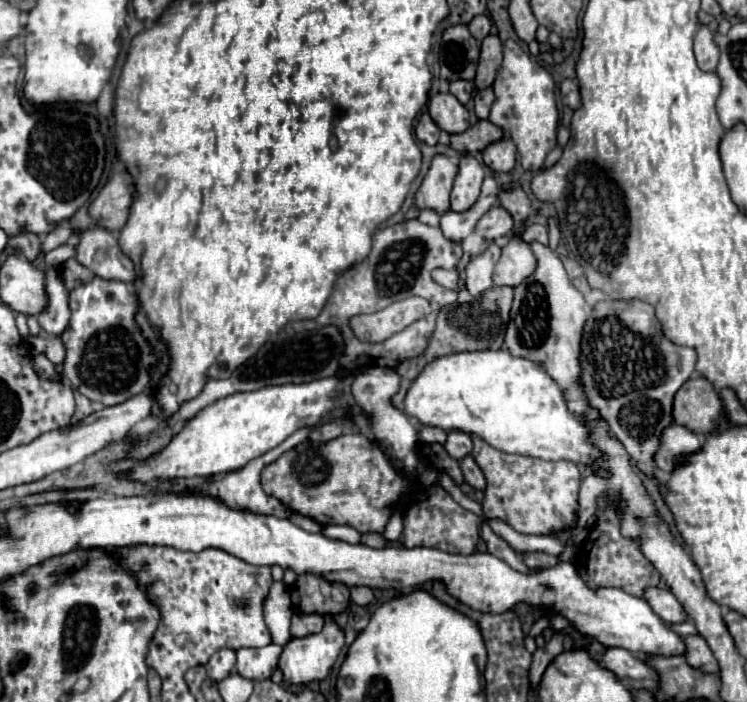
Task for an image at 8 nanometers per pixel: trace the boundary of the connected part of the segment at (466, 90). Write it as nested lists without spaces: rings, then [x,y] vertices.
[[[453,80],[449,82],[451,84],[451,94],[461,102],[461,104],[467,104],[471,94],[473,94],[473,82],[471,80]]]

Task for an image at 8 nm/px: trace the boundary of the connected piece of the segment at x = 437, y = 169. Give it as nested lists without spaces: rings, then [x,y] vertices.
[[[437,154],[431,162],[421,188],[415,194],[415,204],[419,208],[433,208],[443,214],[449,208],[449,192],[455,180],[457,166],[443,154]]]

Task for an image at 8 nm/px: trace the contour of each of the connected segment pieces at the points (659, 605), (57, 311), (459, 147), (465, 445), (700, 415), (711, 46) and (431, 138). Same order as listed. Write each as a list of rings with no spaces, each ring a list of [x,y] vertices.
[[[647,588],[645,600],[651,604],[651,608],[653,608],[653,612],[657,616],[661,616],[663,620],[667,620],[671,624],[679,624],[679,622],[685,622],[689,618],[687,612],[683,610],[681,602],[673,596],[671,590],[665,590],[665,588]]]
[[[45,268],[45,292],[47,292],[47,308],[37,314],[41,328],[51,334],[63,332],[67,328],[71,316],[67,290],[63,286],[63,278],[55,268]]]
[[[479,120],[477,124],[473,124],[471,128],[467,128],[461,134],[451,134],[449,136],[449,146],[457,152],[463,154],[475,154],[481,152],[487,144],[499,140],[503,136],[503,130],[495,124],[491,124],[489,120]]]
[[[451,430],[447,432],[447,440],[445,440],[445,450],[449,452],[451,458],[461,460],[463,456],[467,456],[473,450],[473,442],[471,442],[471,434],[461,432],[461,430]]]
[[[691,378],[675,396],[673,404],[675,424],[689,428],[695,434],[711,434],[719,426],[729,424],[725,420],[723,400],[715,392],[713,384],[705,378]]]
[[[705,24],[699,26],[699,32],[695,36],[695,58],[697,58],[699,68],[703,68],[705,72],[717,68],[719,46],[715,44],[713,30],[709,30],[709,26]]]
[[[421,114],[419,122],[417,122],[417,126],[415,126],[415,134],[417,134],[417,138],[419,138],[421,142],[433,146],[433,144],[439,142],[441,130],[439,130],[439,126],[431,120],[429,114]]]

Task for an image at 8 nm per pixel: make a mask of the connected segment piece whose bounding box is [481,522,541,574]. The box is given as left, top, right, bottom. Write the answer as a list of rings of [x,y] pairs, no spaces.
[[[486,522],[482,524],[481,537],[487,545],[487,551],[504,560],[513,569],[525,574],[532,574],[541,570],[541,568],[529,569],[520,557],[518,558],[516,552],[497,536]]]

